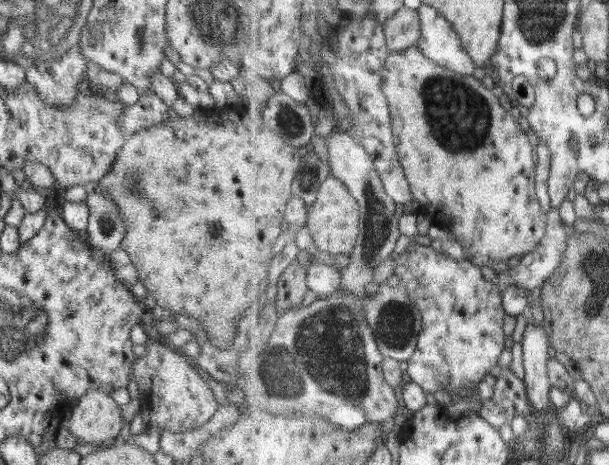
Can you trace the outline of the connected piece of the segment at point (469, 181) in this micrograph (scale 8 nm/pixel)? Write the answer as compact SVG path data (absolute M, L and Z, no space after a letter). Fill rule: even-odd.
M419 45L404 50L392 50L382 74L385 80L384 91L389 96L394 112L396 144L406 167L407 175L414 186L418 204L426 204L427 207L431 207L431 215L435 215L435 223L443 223L445 227L450 227L471 259L480 266L495 265L499 261L508 262L509 259L513 259L517 255L523 257L535 251L546 238L550 225L550 214L545 213L545 207L537 195L537 165L539 165L539 161L537 160L537 153L535 153L535 145L533 145L527 129L519 123L519 118L517 119L511 110L507 109L501 102L501 96L495 95L481 79L477 79L475 74L460 74L458 71L431 59Z

